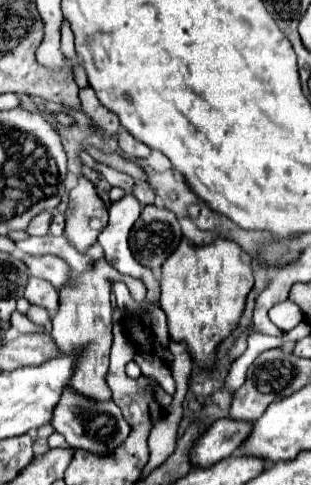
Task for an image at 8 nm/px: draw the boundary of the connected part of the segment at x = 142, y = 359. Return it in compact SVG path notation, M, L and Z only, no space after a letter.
M135 354L135 362L141 366L143 374L149 374L153 380L159 380L161 388L167 394L175 394L175 380L171 376L171 370L159 362L159 358L153 358L149 354Z

